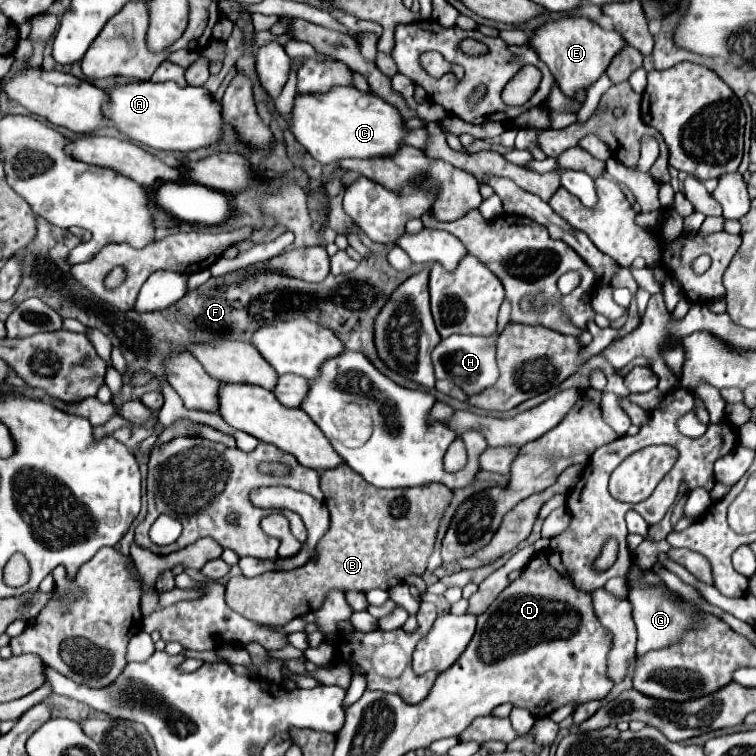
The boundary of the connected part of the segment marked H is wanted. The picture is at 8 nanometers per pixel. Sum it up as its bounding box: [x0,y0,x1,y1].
[433,302,511,396]

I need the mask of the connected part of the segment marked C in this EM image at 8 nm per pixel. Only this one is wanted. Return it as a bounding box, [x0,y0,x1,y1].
[289,86,407,164]

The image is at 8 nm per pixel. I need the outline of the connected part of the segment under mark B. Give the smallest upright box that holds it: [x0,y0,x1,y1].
[225,464,451,626]

